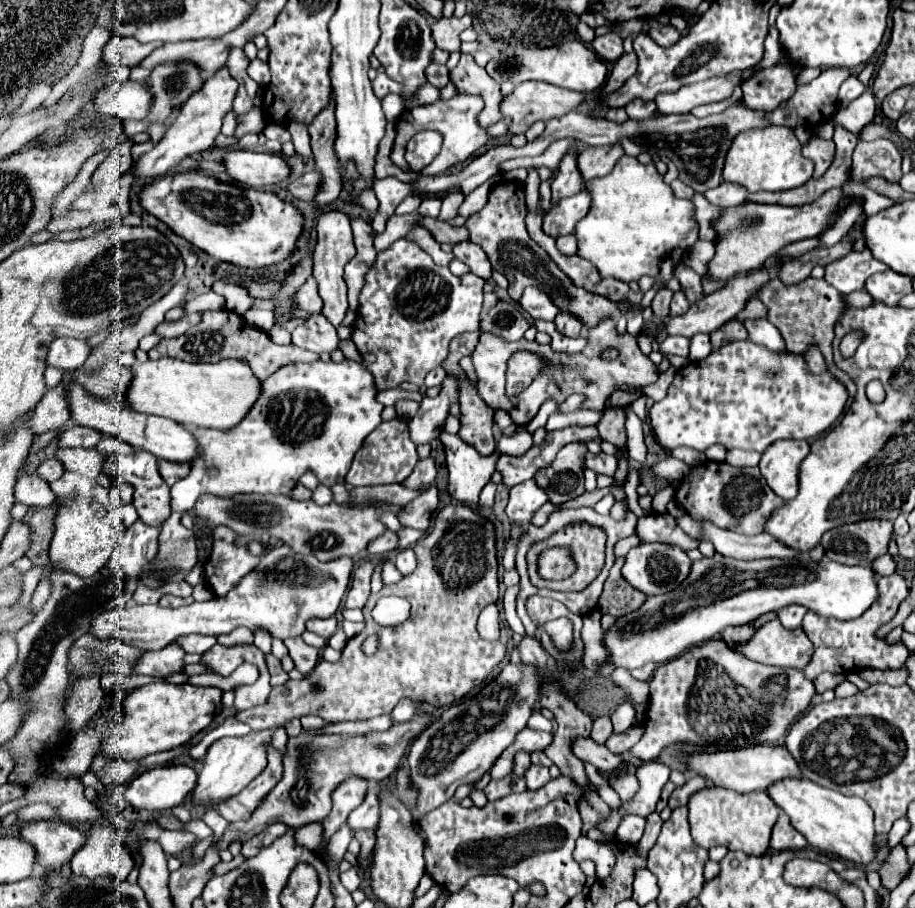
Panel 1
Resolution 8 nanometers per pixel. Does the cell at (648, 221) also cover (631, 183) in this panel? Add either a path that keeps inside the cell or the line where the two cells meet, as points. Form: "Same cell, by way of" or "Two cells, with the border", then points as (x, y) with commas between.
Same cell, by way of (650, 210)

